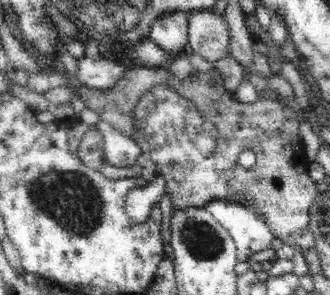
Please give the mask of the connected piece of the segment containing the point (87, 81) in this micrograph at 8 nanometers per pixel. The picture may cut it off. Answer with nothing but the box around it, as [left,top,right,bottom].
[76,57,126,90]

